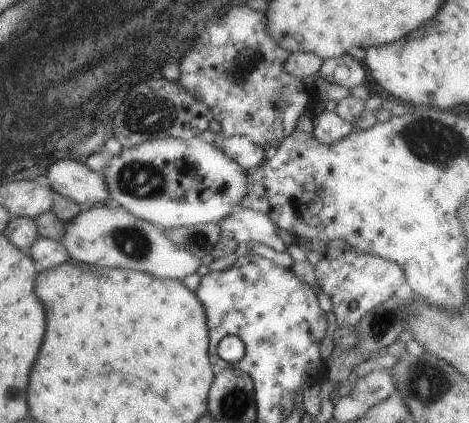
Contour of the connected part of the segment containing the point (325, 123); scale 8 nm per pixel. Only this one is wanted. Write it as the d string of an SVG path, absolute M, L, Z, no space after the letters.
M324 109L312 114L312 122L311 134L323 144L334 143L346 137L354 129L353 124L336 115L336 112Z

